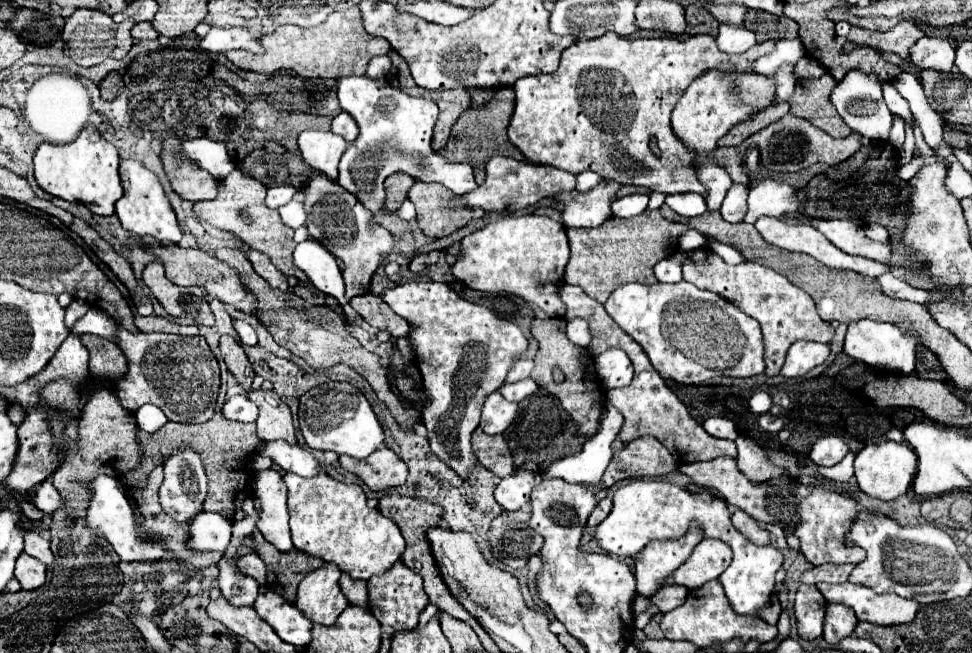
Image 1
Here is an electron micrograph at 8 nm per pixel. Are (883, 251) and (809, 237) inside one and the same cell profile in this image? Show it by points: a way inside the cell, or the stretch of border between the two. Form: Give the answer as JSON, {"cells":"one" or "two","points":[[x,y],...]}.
{"cells":"two","points":[[811,225],[821,232],[831,244],[834,244],[839,250],[843,250],[847,254],[854,254],[876,260],[880,263],[893,265]]}

